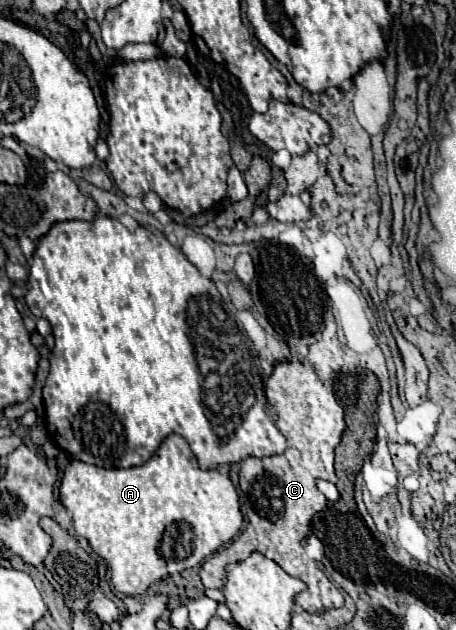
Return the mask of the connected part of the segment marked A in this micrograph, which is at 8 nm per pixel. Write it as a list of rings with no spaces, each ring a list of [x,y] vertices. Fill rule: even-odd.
[[[170,435],[162,441],[158,451],[140,467],[130,469],[102,469],[96,465],[86,465],[82,461],[74,461],[66,467],[64,479],[58,489],[58,497],[64,507],[70,511],[74,521],[76,537],[86,541],[94,553],[106,561],[110,579],[116,591],[124,595],[144,595],[148,587],[162,577],[170,575],[168,561],[160,553],[160,541],[164,529],[172,523],[184,521],[194,529],[194,541],[190,545],[190,567],[200,563],[208,553],[214,553],[218,547],[228,543],[242,525],[242,513],[238,503],[238,493],[230,481],[230,477],[222,475],[220,471],[200,471],[194,453],[190,451],[188,443],[178,437]]]

